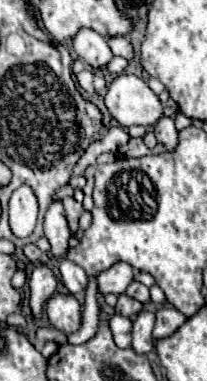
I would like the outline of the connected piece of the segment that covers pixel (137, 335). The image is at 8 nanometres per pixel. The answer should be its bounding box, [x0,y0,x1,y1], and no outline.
[132,311,156,353]

